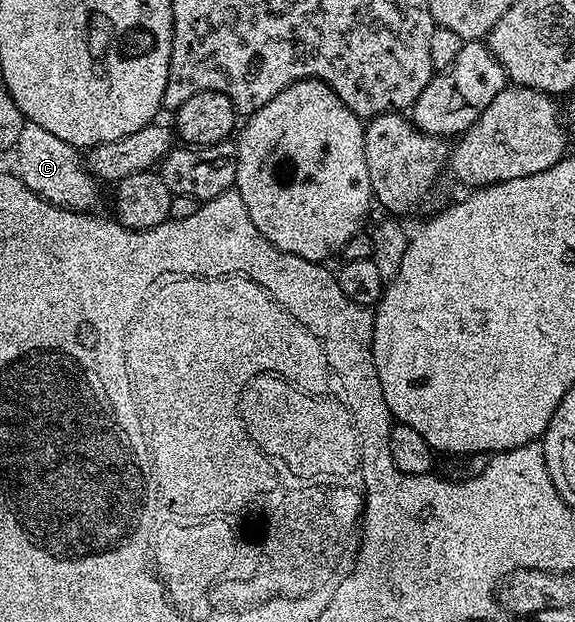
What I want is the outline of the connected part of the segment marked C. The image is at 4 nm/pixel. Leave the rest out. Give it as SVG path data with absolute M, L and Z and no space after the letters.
M23 122L20 141L16 148L17 155L16 174L28 189L32 189L32 193L36 193L52 205L69 211L90 213L95 210L100 183L91 175L83 152L79 148L68 145L68 141L60 141L60 137L48 133L48 129L40 129L40 125Z

